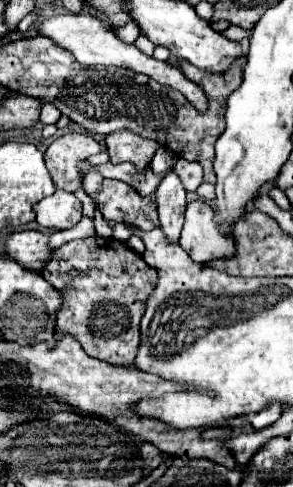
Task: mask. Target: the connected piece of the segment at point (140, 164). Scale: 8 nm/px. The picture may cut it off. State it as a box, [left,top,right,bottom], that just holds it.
[106,131,158,171]

